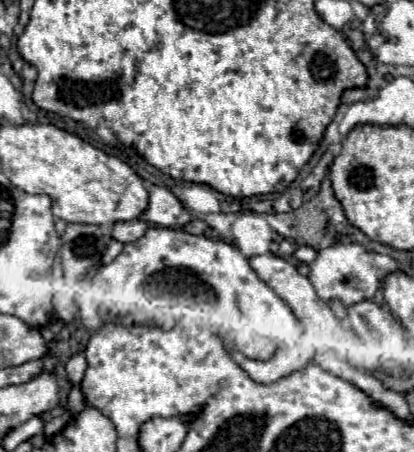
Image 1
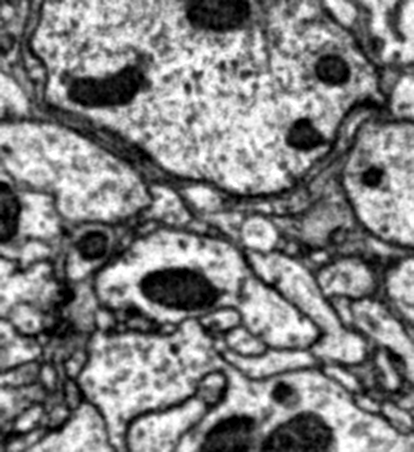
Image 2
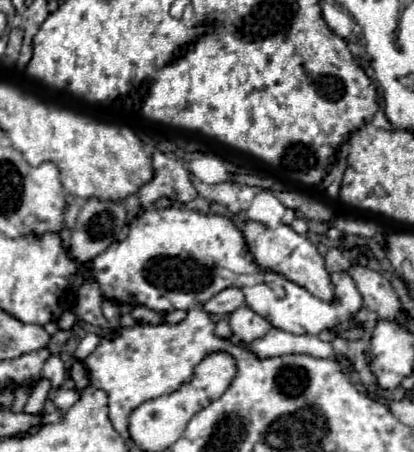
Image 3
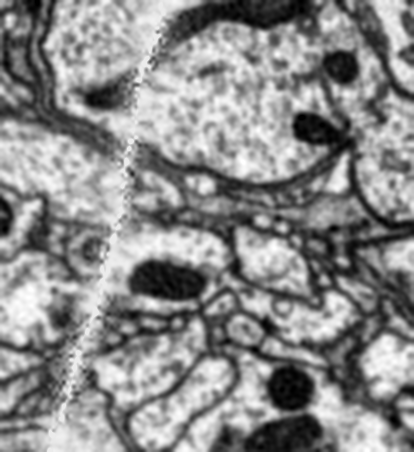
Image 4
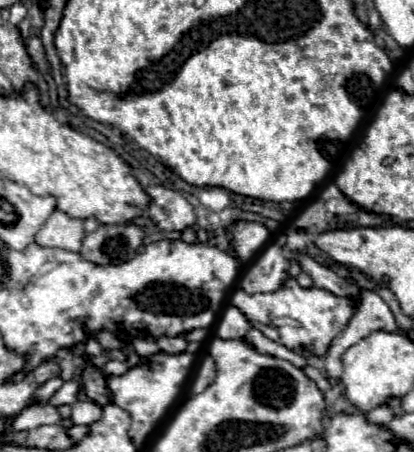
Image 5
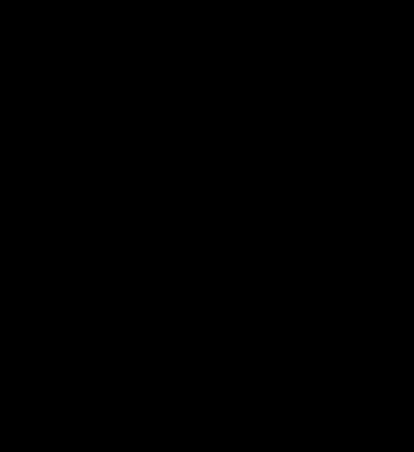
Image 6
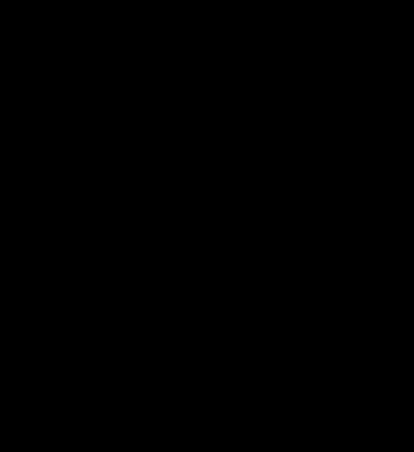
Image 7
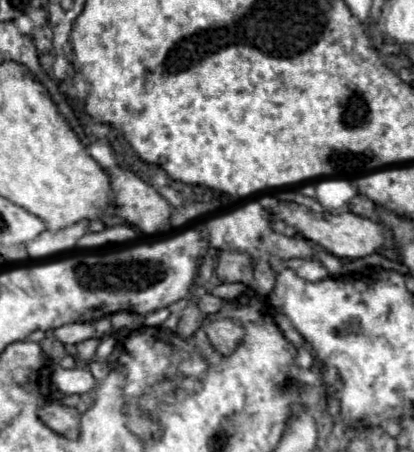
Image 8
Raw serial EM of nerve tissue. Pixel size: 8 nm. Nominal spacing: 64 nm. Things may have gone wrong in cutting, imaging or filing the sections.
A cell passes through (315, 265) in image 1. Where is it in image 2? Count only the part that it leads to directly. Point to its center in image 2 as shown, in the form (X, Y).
(352, 277)

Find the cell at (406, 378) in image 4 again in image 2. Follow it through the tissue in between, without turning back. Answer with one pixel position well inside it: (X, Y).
(389, 379)

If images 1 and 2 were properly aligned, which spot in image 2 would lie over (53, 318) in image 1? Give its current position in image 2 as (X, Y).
(46, 318)

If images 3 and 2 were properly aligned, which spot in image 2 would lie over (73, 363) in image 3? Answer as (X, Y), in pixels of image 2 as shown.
(69, 376)

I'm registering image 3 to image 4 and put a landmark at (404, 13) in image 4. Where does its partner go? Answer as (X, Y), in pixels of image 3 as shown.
(397, 34)

